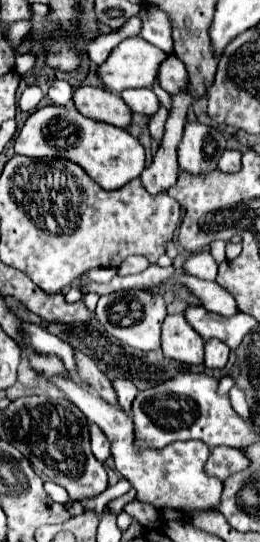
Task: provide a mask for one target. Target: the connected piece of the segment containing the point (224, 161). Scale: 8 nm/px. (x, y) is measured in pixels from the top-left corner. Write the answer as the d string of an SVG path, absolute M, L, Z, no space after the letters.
M225 150L219 158L219 170L221 172L239 172L241 170L241 152L239 150Z

